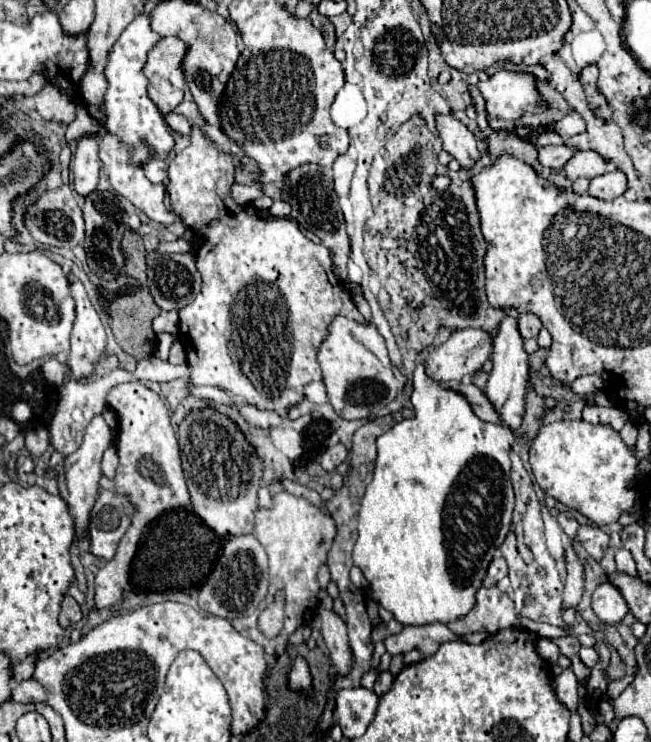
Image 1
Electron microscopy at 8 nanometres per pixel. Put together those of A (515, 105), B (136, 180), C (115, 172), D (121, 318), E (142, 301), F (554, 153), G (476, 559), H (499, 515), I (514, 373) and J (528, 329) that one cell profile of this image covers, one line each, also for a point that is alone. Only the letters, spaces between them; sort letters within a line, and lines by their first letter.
A
B C
D E
F
G H
I
J

